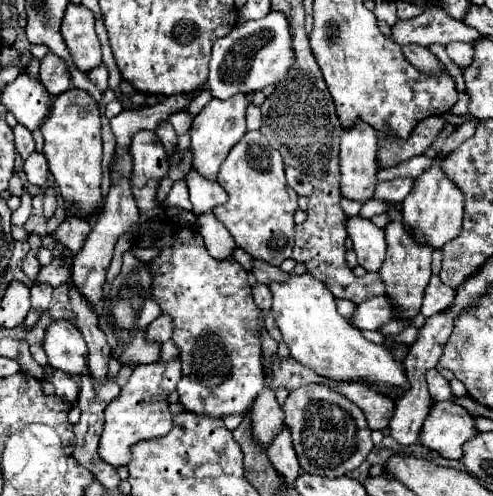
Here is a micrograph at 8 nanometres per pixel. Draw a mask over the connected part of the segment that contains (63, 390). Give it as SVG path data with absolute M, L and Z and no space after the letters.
M56 370L54 376L52 376L52 384L56 386L56 396L60 396L62 400L66 400L70 404L76 404L76 400L78 400L78 384L68 374Z

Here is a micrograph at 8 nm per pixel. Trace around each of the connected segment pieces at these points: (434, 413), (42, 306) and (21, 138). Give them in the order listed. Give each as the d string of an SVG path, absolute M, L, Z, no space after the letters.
M436 402L430 408L428 418L424 420L424 426L420 430L420 442L422 446L426 446L428 450L438 452L444 458L462 458L462 444L470 438L476 436L476 428L474 428L474 418L470 416L470 412L454 402Z
M36 284L30 288L30 298L32 298L32 308L46 312L48 304L52 300L52 286L46 284Z
M16 124L16 128L14 128L14 140L16 140L16 150L18 150L18 154L26 160L26 158L34 152L32 132L30 132L26 126Z

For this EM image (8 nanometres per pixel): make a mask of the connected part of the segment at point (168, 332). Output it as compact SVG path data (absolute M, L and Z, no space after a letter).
M158 316L144 332L144 338L148 342L156 342L156 344L164 344L172 338L172 324L170 324L170 316Z

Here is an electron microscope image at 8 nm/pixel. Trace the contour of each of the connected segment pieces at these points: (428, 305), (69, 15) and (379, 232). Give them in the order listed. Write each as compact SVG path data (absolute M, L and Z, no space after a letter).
M434 274L428 288L426 288L426 292L424 292L424 302L422 302L420 312L428 318L428 316L432 316L436 312L446 310L454 300L454 292L456 292L454 288L442 284L442 280Z
M68 4L62 20L62 36L80 72L90 72L102 64L100 40L94 32L94 14L88 8Z
M360 216L350 218L346 226L358 254L358 264L368 272L378 272L384 260L384 230L370 220L360 220Z

